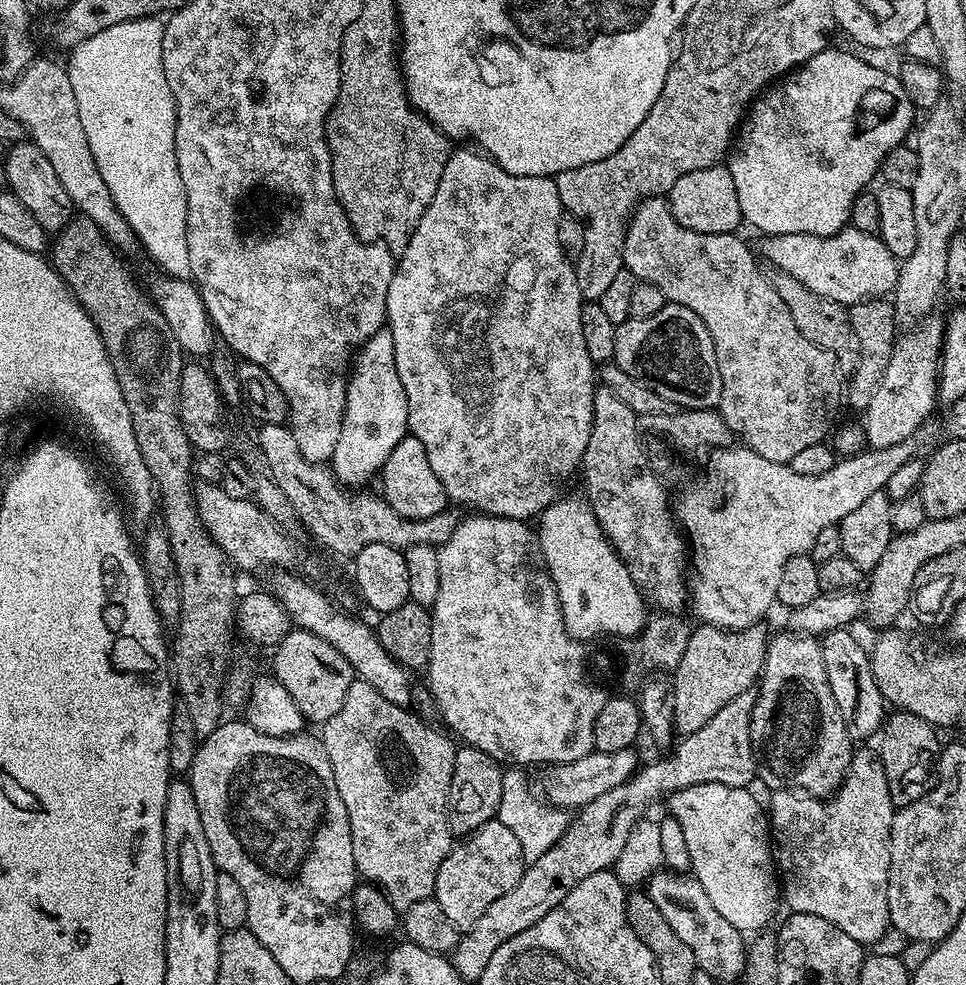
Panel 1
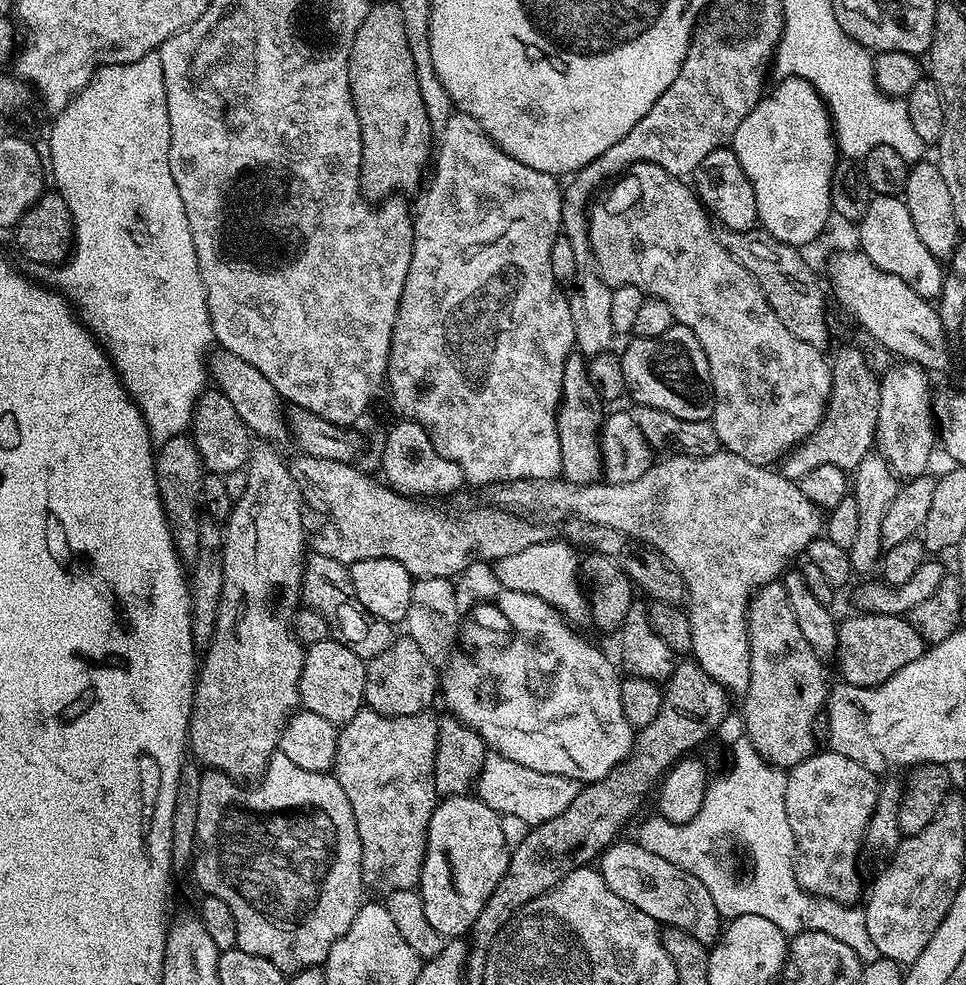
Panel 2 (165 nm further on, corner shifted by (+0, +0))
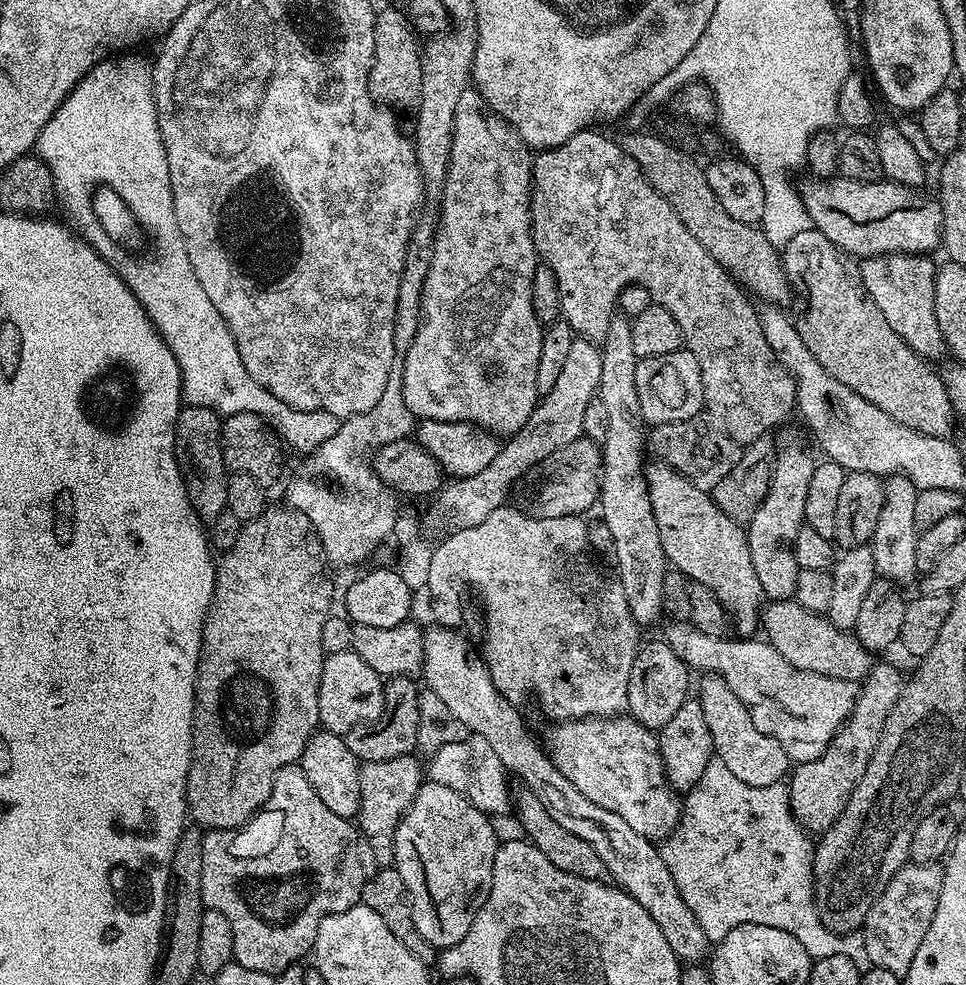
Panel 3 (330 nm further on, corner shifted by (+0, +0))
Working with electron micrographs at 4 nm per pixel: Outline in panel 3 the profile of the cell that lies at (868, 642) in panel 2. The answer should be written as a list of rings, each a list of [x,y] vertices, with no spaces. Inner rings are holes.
[[[795,599],[773,600],[765,603],[762,609],[762,628],[763,631],[764,628],[768,631],[766,633],[768,643],[774,646],[774,650],[778,650],[778,654],[782,654],[782,658],[786,658],[786,662],[790,662],[790,666],[794,666],[798,670],[806,670],[810,674],[822,674],[826,678],[842,678],[857,682],[867,681],[868,676],[872,673],[874,667],[873,649],[869,648],[856,635],[855,631],[834,626],[827,615],[806,610],[796,603]]]

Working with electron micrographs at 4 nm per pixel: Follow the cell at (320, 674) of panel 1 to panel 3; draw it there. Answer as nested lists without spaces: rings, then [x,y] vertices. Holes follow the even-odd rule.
[[[330,652],[325,655],[322,678],[318,686],[320,728],[344,736],[354,726],[378,719],[384,712],[384,680],[358,654]]]

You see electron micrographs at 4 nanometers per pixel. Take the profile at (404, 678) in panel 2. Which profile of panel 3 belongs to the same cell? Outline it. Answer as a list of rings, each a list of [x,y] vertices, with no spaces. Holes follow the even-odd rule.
[[[390,676],[384,680],[384,712],[376,720],[354,726],[344,736],[350,754],[354,754],[357,760],[389,760],[391,756],[407,756],[417,751],[421,693],[416,692],[414,681],[412,676]]]

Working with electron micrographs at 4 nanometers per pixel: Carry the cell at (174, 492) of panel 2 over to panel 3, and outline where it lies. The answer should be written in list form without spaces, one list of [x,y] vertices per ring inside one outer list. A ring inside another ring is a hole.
[[[189,404],[181,407],[176,423],[176,461],[184,475],[186,494],[192,508],[205,525],[211,526],[227,509],[227,484],[230,469],[222,458],[220,426],[222,417],[213,408]]]

